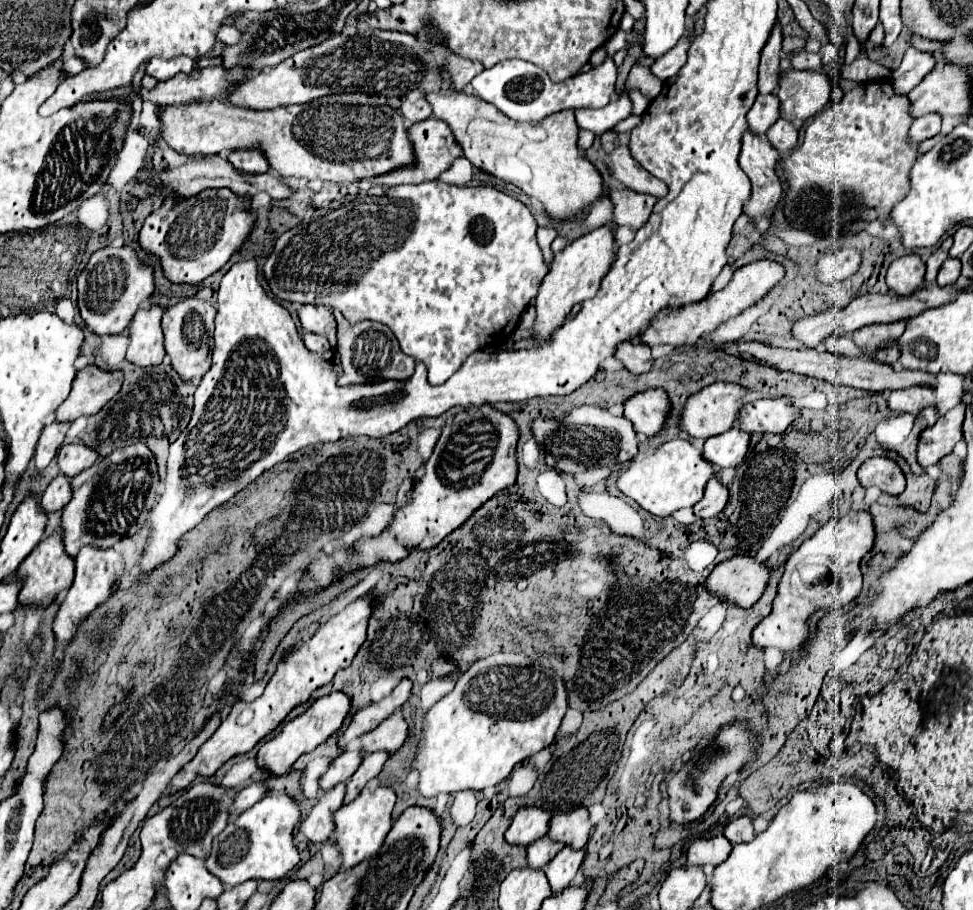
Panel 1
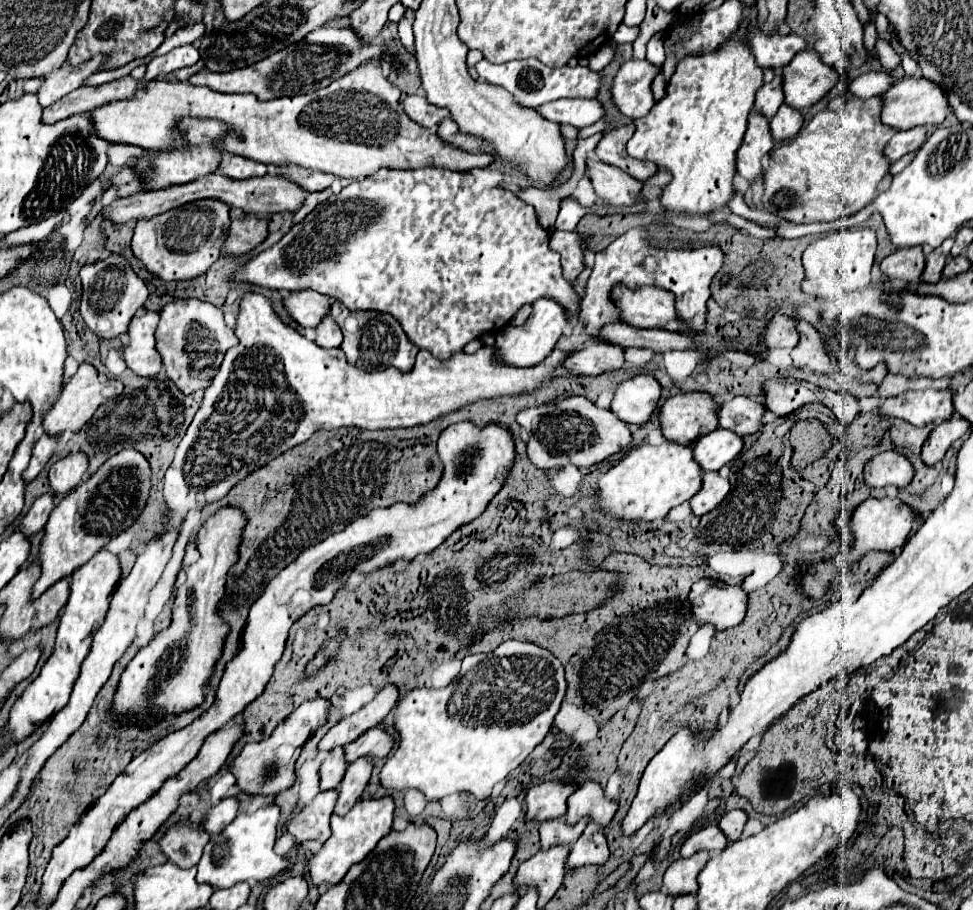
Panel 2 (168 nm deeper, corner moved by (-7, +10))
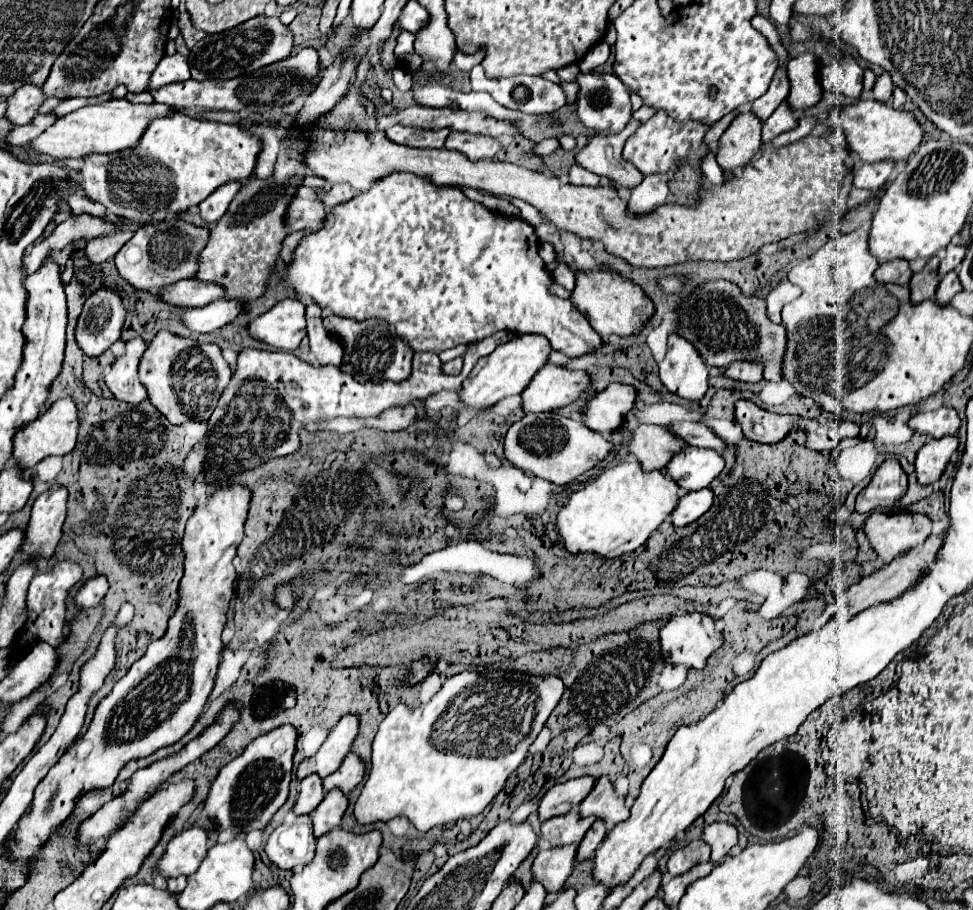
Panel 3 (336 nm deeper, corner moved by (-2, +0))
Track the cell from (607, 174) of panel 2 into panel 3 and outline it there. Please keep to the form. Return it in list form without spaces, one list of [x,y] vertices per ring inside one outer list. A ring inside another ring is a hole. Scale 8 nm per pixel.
[[[574,164],[570,168],[570,184],[574,184],[574,186],[610,186],[610,188],[614,188],[612,180],[608,180],[604,176],[596,176],[594,172],[582,168],[580,164]]]

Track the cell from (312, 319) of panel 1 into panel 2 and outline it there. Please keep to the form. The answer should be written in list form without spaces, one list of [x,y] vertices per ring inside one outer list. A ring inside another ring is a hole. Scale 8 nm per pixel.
[[[297,290],[291,292],[283,306],[287,308],[287,314],[301,326],[301,328],[315,328],[321,318],[329,312],[327,308],[327,296],[313,292],[313,290]]]

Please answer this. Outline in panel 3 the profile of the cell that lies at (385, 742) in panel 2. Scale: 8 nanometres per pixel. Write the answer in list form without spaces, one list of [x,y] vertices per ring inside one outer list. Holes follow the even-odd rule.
[[[348,754],[342,762],[342,766],[332,772],[330,776],[324,778],[324,790],[332,790],[332,788],[342,788],[342,792],[350,792],[362,778],[364,778],[364,772],[366,772],[366,766],[364,766],[364,760],[356,754]]]

